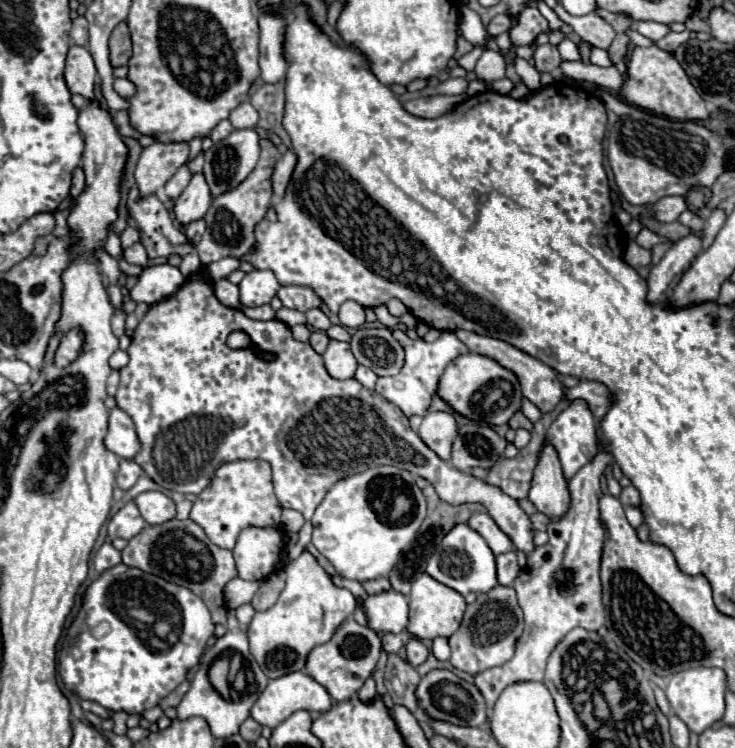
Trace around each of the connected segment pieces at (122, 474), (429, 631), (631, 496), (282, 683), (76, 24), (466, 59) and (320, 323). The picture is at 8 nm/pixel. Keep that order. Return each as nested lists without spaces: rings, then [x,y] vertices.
[[[120,460],[120,468],[118,468],[118,474],[116,474],[118,488],[122,488],[122,490],[132,488],[134,482],[138,480],[140,472],[142,472],[142,468],[134,460]]]
[[[422,574],[414,584],[412,584],[412,592],[408,596],[408,604],[410,604],[410,622],[408,622],[408,632],[420,640],[424,638],[438,638],[438,636],[452,636],[460,622],[462,616],[466,612],[466,600],[462,594],[458,594],[456,590],[436,582],[434,578]]]
[[[634,486],[624,488],[624,490],[622,490],[622,494],[620,494],[620,502],[622,502],[624,506],[638,506],[638,504],[640,504],[638,490],[636,490]]]
[[[290,672],[284,674],[280,678],[274,678],[268,682],[268,686],[264,688],[264,692],[260,694],[260,698],[256,700],[256,704],[250,710],[250,716],[260,722],[262,726],[268,728],[276,728],[282,720],[286,720],[290,714],[294,714],[296,710],[308,710],[314,714],[326,712],[332,706],[332,698],[326,692],[326,688],[322,688],[322,684],[318,684],[314,678],[306,676],[304,672]]]
[[[78,16],[74,22],[72,22],[72,30],[70,30],[70,38],[74,44],[78,46],[88,46],[88,40],[90,40],[90,34],[88,34],[88,20],[84,16]]]
[[[474,47],[474,49],[462,56],[457,62],[461,67],[463,67],[466,71],[473,71],[478,58],[482,55],[485,47]]]
[[[312,308],[306,312],[306,318],[308,318],[308,324],[316,330],[328,330],[332,326],[330,318],[320,310],[320,308]]]

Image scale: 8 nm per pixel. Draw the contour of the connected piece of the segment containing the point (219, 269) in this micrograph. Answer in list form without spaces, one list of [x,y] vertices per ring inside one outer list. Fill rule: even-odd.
[[[222,258],[222,260],[214,262],[214,264],[204,266],[204,268],[206,268],[206,272],[210,272],[210,278],[216,282],[218,278],[220,280],[228,278],[234,270],[238,270],[240,268],[240,260],[238,258]]]

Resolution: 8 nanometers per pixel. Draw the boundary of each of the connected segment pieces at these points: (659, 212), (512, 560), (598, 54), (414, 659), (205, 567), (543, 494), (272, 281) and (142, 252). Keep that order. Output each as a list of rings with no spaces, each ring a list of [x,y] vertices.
[[[666,196],[658,202],[654,202],[652,210],[654,210],[654,218],[658,222],[676,222],[680,212],[686,210],[686,202],[682,196]]]
[[[506,552],[496,556],[496,568],[498,568],[498,584],[512,586],[520,568],[516,562],[516,552]]]
[[[592,48],[590,62],[592,62],[592,64],[598,64],[598,66],[604,66],[604,68],[614,66],[614,62],[612,62],[610,56],[608,56],[608,52],[606,52],[606,50],[600,50],[600,48]]]
[[[410,640],[408,646],[406,646],[406,656],[408,656],[408,662],[416,668],[416,666],[420,666],[420,664],[426,662],[428,648],[420,640]]]
[[[168,520],[160,526],[146,526],[140,534],[128,540],[122,550],[122,562],[142,572],[162,576],[174,584],[190,588],[196,596],[202,596],[208,606],[214,624],[226,624],[226,604],[222,590],[236,576],[234,558],[230,550],[218,548],[210,542],[206,532],[192,520]]]
[[[550,444],[542,446],[542,452],[534,466],[528,500],[536,506],[538,512],[546,514],[552,520],[562,518],[570,508],[568,480],[562,474],[558,452],[554,452],[554,446]]]
[[[252,270],[242,278],[238,288],[240,288],[244,306],[262,306],[262,304],[270,304],[280,284],[272,272]]]
[[[140,242],[132,244],[130,248],[126,248],[126,250],[124,250],[124,258],[126,258],[128,264],[134,264],[134,266],[146,266],[146,264],[148,264],[146,248],[144,248]]]

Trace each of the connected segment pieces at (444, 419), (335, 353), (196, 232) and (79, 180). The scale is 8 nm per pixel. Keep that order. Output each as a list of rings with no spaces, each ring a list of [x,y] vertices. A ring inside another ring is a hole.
[[[428,412],[420,424],[418,436],[442,460],[450,460],[450,444],[458,432],[456,420],[448,412]]]
[[[330,340],[328,350],[324,352],[324,366],[328,370],[328,374],[336,380],[348,380],[354,376],[356,372],[356,358],[350,352],[350,344],[348,342],[338,342],[338,340]]]
[[[200,218],[200,220],[194,220],[194,222],[190,222],[188,226],[186,226],[186,236],[188,236],[188,240],[196,246],[198,244],[198,240],[202,238],[202,234],[204,234],[204,230],[206,230],[206,222],[204,222],[204,218]]]
[[[76,168],[76,170],[74,170],[74,174],[72,174],[72,188],[70,188],[70,196],[72,196],[72,198],[76,198],[76,196],[82,192],[82,188],[84,188],[84,172],[82,172],[82,168]]]

